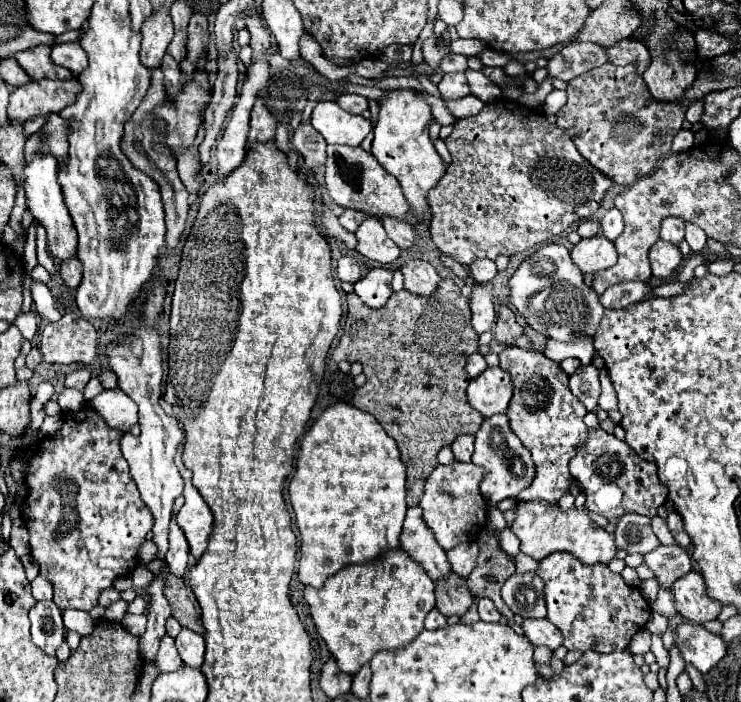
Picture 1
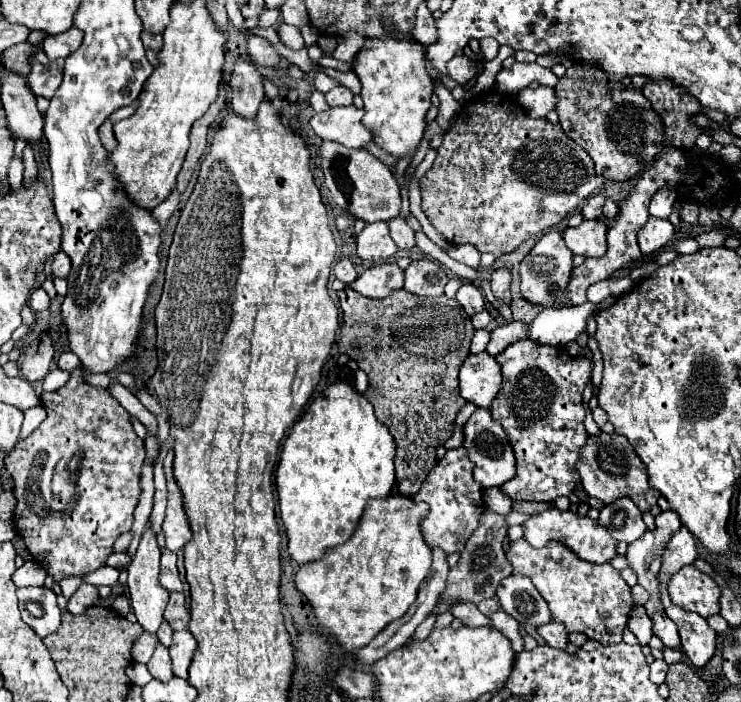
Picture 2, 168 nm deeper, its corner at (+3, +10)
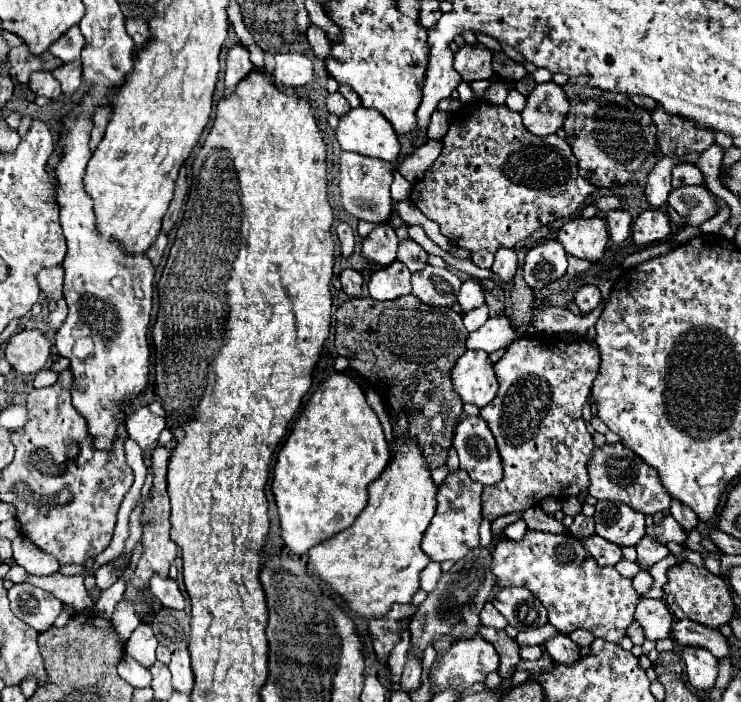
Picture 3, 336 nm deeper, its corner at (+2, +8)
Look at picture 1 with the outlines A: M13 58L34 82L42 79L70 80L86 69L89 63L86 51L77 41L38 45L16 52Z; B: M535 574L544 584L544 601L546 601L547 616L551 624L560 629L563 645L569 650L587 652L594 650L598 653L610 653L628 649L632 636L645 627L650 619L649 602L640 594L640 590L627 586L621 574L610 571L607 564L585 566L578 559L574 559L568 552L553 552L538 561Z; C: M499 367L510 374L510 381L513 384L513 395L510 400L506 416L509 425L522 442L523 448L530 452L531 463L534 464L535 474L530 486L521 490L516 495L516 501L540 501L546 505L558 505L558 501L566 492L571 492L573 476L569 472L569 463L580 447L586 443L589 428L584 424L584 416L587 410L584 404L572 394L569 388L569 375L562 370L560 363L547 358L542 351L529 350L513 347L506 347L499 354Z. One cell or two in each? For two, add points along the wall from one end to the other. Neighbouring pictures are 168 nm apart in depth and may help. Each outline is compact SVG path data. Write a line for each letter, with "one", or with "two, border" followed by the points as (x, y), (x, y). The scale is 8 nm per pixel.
A: two, border (51, 45), (51, 59), (75, 74)
B: one
C: one

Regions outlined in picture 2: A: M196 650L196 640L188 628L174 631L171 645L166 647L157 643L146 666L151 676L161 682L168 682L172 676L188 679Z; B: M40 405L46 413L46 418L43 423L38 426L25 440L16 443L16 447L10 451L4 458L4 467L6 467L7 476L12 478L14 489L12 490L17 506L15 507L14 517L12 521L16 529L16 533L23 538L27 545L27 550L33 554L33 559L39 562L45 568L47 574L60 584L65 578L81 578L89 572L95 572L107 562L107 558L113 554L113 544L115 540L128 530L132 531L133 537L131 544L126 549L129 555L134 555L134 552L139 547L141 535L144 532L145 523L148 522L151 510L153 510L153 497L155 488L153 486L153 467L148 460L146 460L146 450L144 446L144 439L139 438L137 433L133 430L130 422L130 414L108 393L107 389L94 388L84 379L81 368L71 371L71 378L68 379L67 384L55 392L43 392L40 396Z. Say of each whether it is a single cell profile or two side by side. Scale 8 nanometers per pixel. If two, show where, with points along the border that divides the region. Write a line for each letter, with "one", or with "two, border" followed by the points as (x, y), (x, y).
A: two, border (168, 647), (172, 673), (174, 675)
B: two, border (145, 459), (141, 466), (141, 493), (133, 512), (132, 530)

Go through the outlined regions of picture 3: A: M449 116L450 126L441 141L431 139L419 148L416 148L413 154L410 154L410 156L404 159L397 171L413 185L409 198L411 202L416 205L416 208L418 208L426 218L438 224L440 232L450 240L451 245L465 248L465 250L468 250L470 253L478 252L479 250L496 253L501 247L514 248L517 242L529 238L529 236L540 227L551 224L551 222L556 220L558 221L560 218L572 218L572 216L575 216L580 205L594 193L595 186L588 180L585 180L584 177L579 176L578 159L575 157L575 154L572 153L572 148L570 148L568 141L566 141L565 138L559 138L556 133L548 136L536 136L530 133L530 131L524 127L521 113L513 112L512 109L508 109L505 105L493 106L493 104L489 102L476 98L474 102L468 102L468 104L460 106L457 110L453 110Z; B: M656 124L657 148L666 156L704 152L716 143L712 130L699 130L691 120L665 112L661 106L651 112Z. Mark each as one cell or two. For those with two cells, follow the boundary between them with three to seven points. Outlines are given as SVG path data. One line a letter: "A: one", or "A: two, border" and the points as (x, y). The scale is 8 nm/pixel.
A: two, border (441, 141), (441, 150), (435, 160), (423, 172), (423, 176), (412, 184)
B: one

